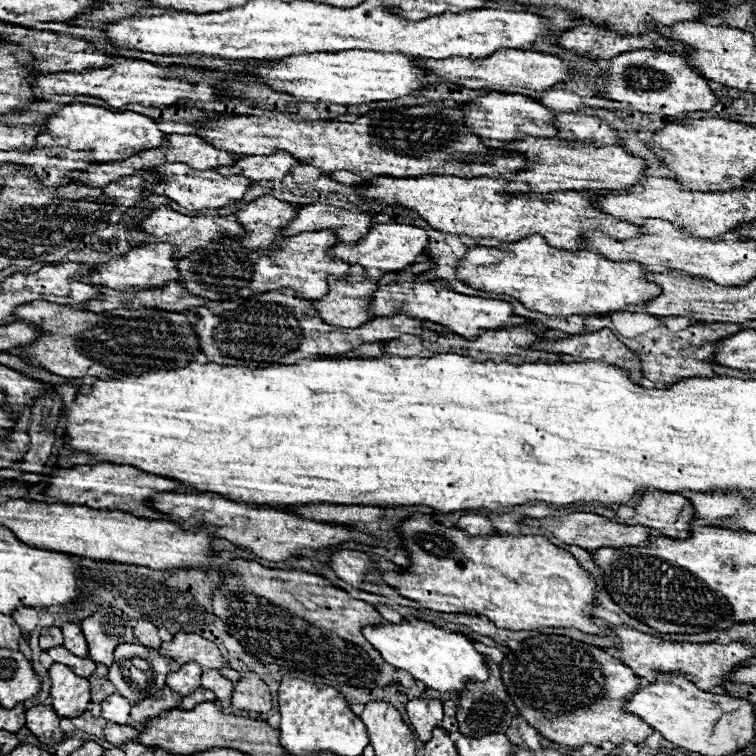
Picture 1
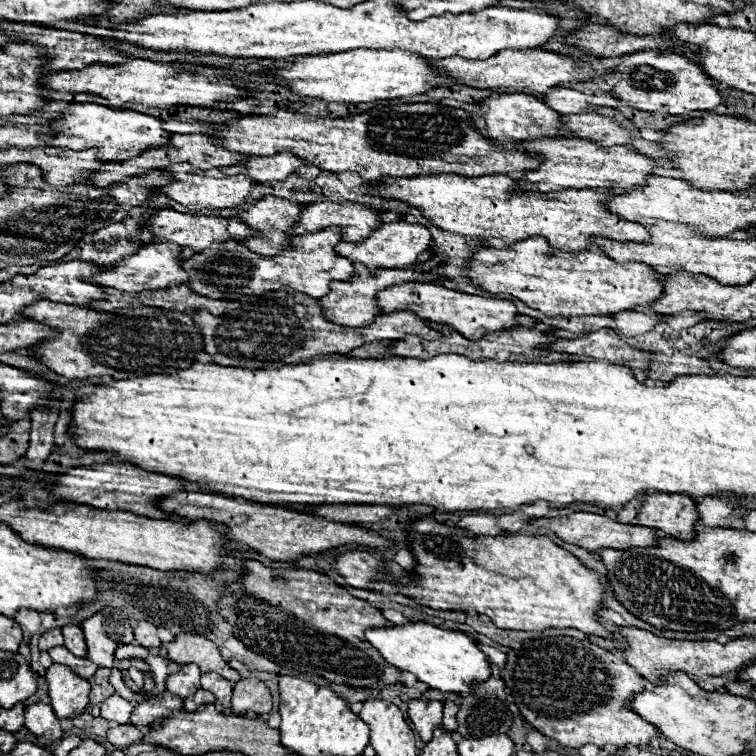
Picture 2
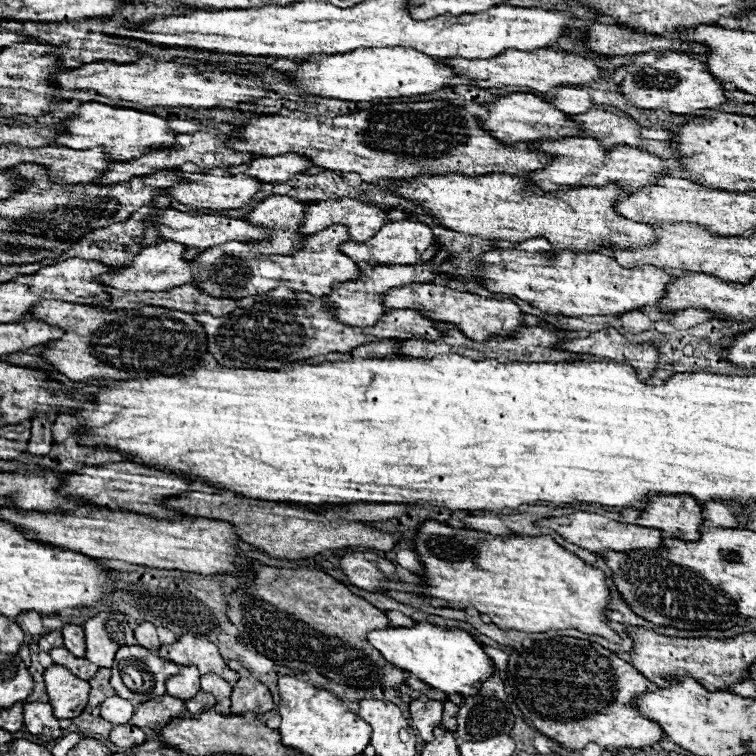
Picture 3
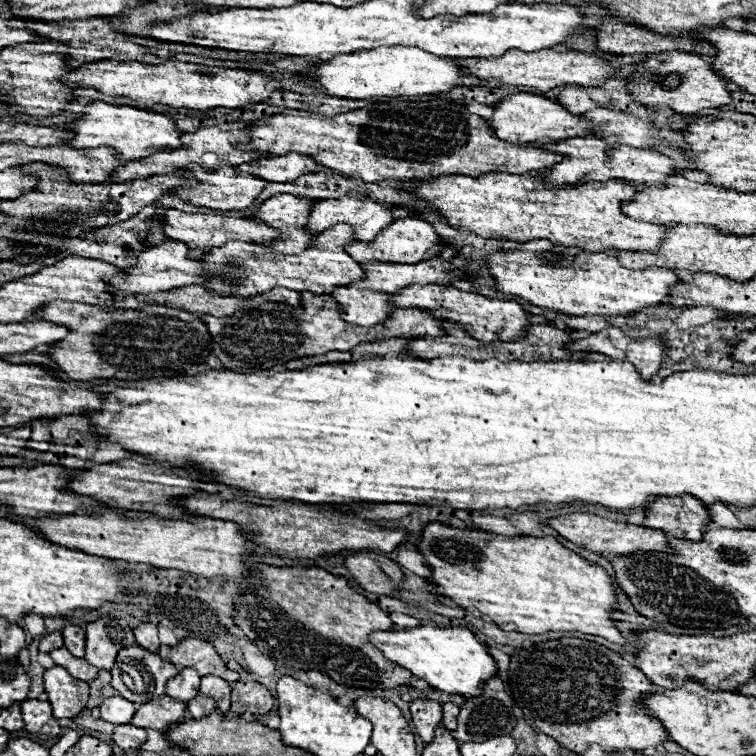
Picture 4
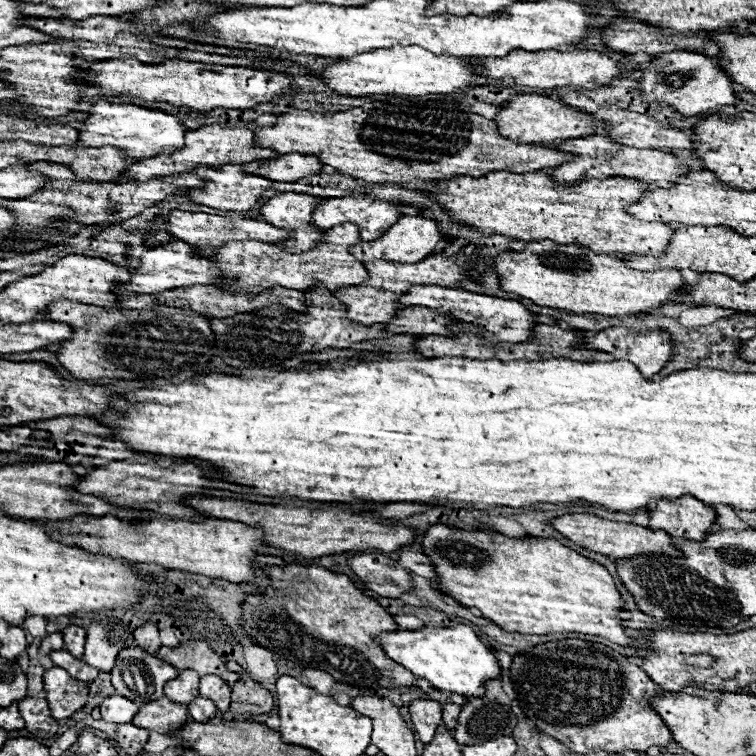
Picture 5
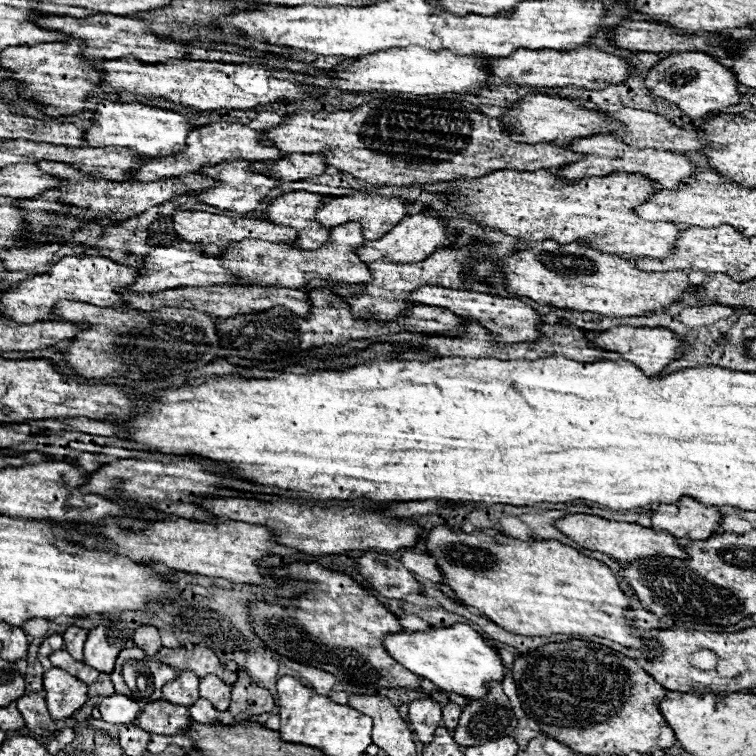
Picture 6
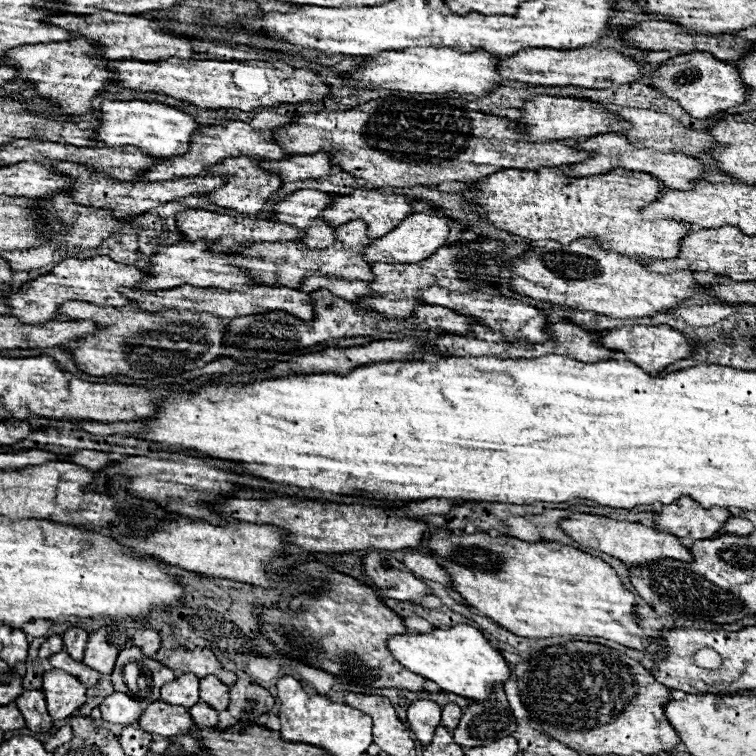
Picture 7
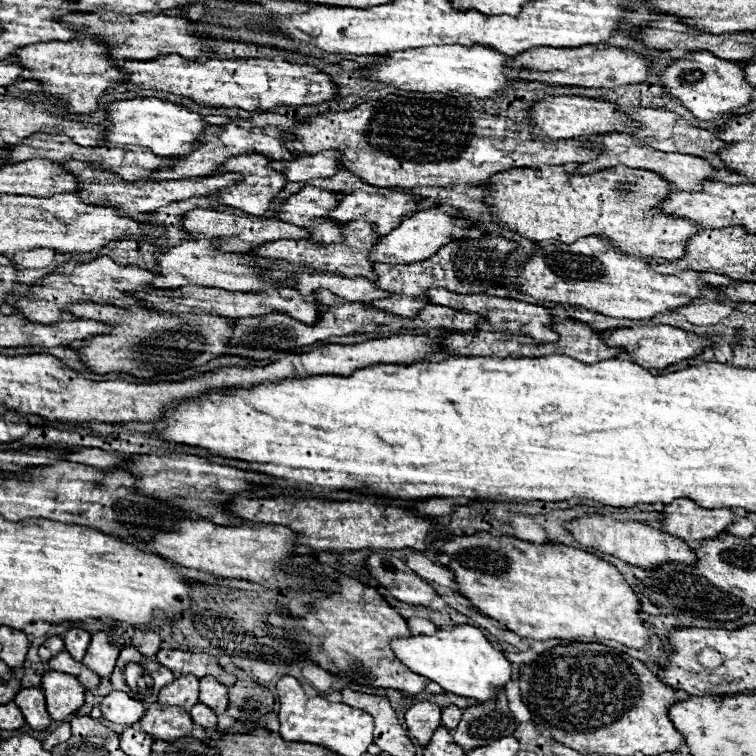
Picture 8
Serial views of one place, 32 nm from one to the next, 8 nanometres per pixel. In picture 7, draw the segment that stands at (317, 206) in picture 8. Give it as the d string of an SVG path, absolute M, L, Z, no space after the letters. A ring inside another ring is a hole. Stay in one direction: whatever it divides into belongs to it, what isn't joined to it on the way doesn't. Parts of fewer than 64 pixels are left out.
M298 190L274 204L270 210L272 220L302 230L304 238L300 238L300 242L306 244L306 248L326 248L336 240L334 228L324 224L318 216L328 204L332 204L332 200L332 194L318 190Z

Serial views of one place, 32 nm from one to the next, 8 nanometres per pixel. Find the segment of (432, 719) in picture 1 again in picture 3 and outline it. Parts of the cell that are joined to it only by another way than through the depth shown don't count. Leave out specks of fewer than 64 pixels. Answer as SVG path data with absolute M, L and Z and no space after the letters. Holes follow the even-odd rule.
M412 700L410 702L410 718L414 722L414 728L418 730L420 738L424 742L432 740L432 730L442 720L442 702L438 700Z

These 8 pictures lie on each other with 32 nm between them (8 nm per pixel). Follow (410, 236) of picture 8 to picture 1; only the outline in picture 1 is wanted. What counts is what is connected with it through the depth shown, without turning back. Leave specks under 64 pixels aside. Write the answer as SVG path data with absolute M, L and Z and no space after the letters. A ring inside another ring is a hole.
M376 224L370 228L366 236L358 242L348 242L348 244L336 244L330 248L330 256L334 260L346 260L348 264L360 264L364 268L366 280L380 280L388 272L398 272L404 270L408 264L416 260L418 254L424 252L424 246L428 244L426 230L410 224Z

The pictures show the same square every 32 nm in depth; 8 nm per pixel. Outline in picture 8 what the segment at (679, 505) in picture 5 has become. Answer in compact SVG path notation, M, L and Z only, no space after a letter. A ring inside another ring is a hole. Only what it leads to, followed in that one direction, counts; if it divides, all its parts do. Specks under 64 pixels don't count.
M674 500L662 510L662 530L684 540L716 538L738 516L728 508L706 510L694 500Z

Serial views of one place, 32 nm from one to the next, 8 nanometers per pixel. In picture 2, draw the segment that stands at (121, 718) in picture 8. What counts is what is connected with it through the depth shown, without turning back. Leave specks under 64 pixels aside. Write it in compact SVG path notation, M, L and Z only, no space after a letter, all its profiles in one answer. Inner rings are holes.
M114 694L106 698L102 704L102 718L106 718L112 724L128 724L130 712L132 712L132 702L124 700L122 696Z

